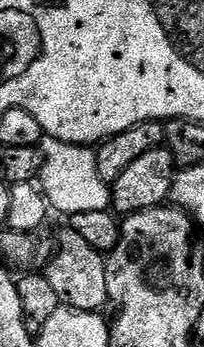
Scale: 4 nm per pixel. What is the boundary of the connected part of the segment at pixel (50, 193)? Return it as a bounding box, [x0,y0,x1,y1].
[39,136,111,217]

